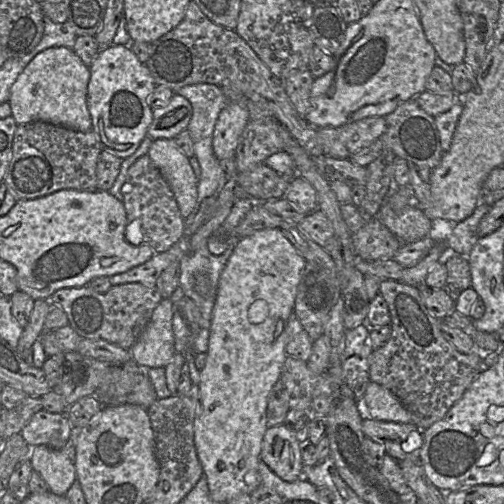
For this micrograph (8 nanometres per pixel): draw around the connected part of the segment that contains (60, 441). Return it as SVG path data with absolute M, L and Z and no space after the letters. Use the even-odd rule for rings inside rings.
M41 409L31 417L20 434L31 447L48 446L62 450L74 432L66 414Z

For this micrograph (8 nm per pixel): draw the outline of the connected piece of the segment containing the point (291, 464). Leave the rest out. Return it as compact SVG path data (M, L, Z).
M281 424L267 428L260 460L282 480L294 482L302 478L301 452L301 444L284 424Z

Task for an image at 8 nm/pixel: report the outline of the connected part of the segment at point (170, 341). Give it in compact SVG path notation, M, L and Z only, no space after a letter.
M162 299L149 323L131 347L132 360L139 366L165 368L176 353L173 333L174 304Z

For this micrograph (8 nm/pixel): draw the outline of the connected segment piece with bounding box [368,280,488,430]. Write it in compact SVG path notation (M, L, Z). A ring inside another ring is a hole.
M383 280L379 283L379 294L388 306L391 334L387 342L369 356L369 379L391 391L411 413L419 430L426 430L446 415L482 369L488 369L483 368L483 353L461 353L444 338L440 329L442 321L429 314L419 288L399 281Z

